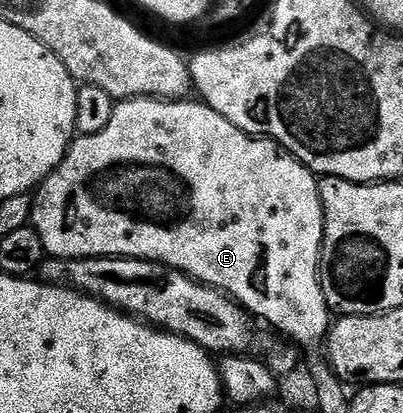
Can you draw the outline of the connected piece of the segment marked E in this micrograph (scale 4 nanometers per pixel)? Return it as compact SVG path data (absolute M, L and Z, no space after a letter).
M140 98L140 99L137 99L137 100L120 100L120 101L118 101L118 103L116 103L116 105L115 105L115 109L114 109L114 110L113 110L113 118L112 118L112 120L110 120L110 121L109 121L109 126L105 126L105 130L100 130L100 132L98 132L98 134L89 134L89 135L88 135L88 136L79 136L79 137L78 137L78 138L76 138L76 139L74 139L74 140L72 140L72 142L71 142L71 149L69 149L69 151L67 151L67 153L66 153L66 154L65 154L65 158L64 158L64 159L63 159L63 161L62 161L62 162L61 162L61 166L57 166L57 170L53 170L53 174L49 174L49 178L48 178L48 179L47 179L47 181L46 181L46 182L44 182L44 183L42 183L42 184L40 184L40 185L39 185L39 187L38 187L38 189L37 189L37 191L36 191L36 192L35 192L35 193L34 193L34 196L33 196L33 199L34 199L34 201L35 201L35 205L34 205L34 206L33 206L33 210L32 210L32 211L31 211L31 224L32 224L32 225L33 225L33 226L34 226L34 227L35 227L35 229L36 229L36 230L37 230L37 234L41 234L41 242L45 242L45 250L46 250L46 251L47 251L47 254L48 254L48 257L51 257L51 258L54 258L54 259L56 259L56 260L87 260L87 259L88 259L88 258L90 258L90 256L128 256L128 257L129 257L129 258L137 258L137 259L138 259L138 260L155 260L155 261L156 261L156 262L158 262L158 263L159 263L159 264L164 264L164 265L165 265L165 266L169 266L169 267L170 267L170 268L176 268L176 269L177 269L177 270L178 270L178 272L184 272L184 274L185 274L185 275L187 275L187 276L191 276L191 277L192 277L192 278L193 278L193 279L194 279L194 280L200 280L200 282L202 282L202 283L203 283L203 284L208 284L208 286L210 286L210 287L211 287L211 288L216 288L216 289L217 289L217 290L218 290L218 292L223 292L223 293L224 293L224 294L226 294L226 295L227 295L227 296L230 296L230 297L231 297L231 299L232 299L232 300L236 300L236 301L237 301L237 303L238 303L238 304L241 304L241 305L242 305L242 306L243 306L243 308L244 308L244 309L245 309L245 310L246 310L246 311L247 311L247 312L250 312L250 313L251 313L251 315L252 315L252 317L255 317L255 318L258 318L258 319L259 319L259 316L260 316L260 318L261 318L261 319L263 319L263 320L264 320L264 322L265 322L265 323L267 323L267 324L272 324L272 326L273 326L273 327L275 327L275 328L276 328L276 330L277 330L277 331L279 331L279 332L280 332L280 334L281 334L281 335L283 335L283 336L280 336L280 337L283 337L283 338L286 338L286 339L287 339L287 340L288 340L288 341L290 341L290 343L292 343L292 344L294 344L294 345L296 345L296 346L298 346L298 347L299 347L299 348L300 348L300 349L303 349L303 350L306 350L306 348L308 348L308 350L309 350L309 351L311 351L311 352L315 352L315 351L317 351L317 350L318 350L318 348L319 348L319 351L320 351L320 349L322 349L322 348L323 348L323 347L324 347L324 344L325 344L325 341L326 341L326 339L327 339L327 334L328 334L328 332L330 332L330 331L331 331L331 325L332 325L332 323L333 323L333 313L332 313L332 310L331 310L331 308L330 308L330 307L329 307L329 306L328 306L328 304L327 304L327 303L326 303L326 302L325 302L325 290L321 290L321 278L320 278L320 277L319 277L319 263L320 263L320 262L321 262L321 250L322 250L322 249L323 249L323 235L324 235L324 234L325 234L325 218L324 218L324 217L323 217L323 203L322 203L322 202L321 202L321 194L320 194L320 193L319 193L319 180L318 180L318 179L317 179L317 177L316 177L316 175L315 175L315 173L314 173L314 172L310 172L310 171L309 171L309 169L308 169L308 168L307 168L307 167L306 167L306 166L304 166L304 164L302 164L302 163L301 163L301 161L299 161L299 160L298 160L298 159L297 159L297 158L296 158L296 157L295 157L295 156L294 156L294 155L293 155L293 154L289 154L289 153L288 153L288 152L286 152L286 150L284 150L284 148L280 148L280 147L279 147L279 145L278 145L278 144L276 144L276 143L275 143L275 141L273 141L273 140L268 140L268 139L266 139L266 138L260 138L260 137L257 137L257 136L251 136L251 135L249 135L249 133L247 133L247 132L246 132L246 131L245 131L245 130L241 130L241 129L240 129L240 128L238 128L238 127L237 127L237 125L235 125L235 124L234 124L234 123L233 123L233 122L229 122L229 118L225 118L225 117L224 117L224 116L222 116L222 115L221 115L221 114L217 114L217 110L213 110L213 109L212 109L212 108L211 108L211 107L210 107L210 106L209 106L209 105L207 105L207 104L205 104L205 103L202 103L202 102L196 102L196 104L194 104L194 102L193 102L193 101L191 101L191 98L184 98L184 99L182 99L182 100L160 100L160 99L158 99L158 98Z

